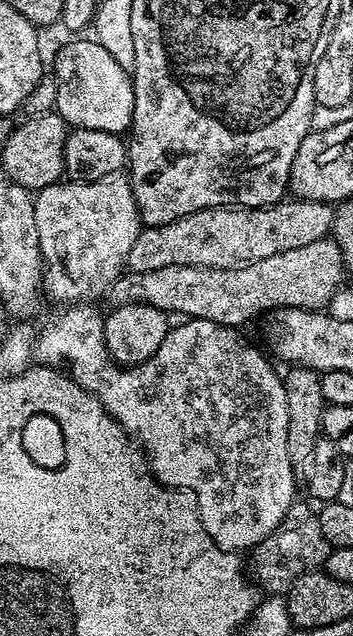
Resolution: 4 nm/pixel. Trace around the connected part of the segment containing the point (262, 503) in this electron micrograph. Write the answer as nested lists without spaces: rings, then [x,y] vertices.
[[[72,304],[70,307],[64,308],[67,309],[64,313],[57,314],[43,330],[40,328],[35,338],[34,360],[38,364],[48,367],[67,367],[63,365],[71,365],[69,376],[86,393],[93,394],[105,407],[105,411],[109,411],[111,418],[143,450],[150,464],[151,474],[162,485],[168,485],[170,489],[181,489],[190,491],[193,494],[203,530],[213,539],[213,543],[217,543],[217,547],[221,547],[227,553],[238,554],[242,554],[244,552],[243,549],[246,549],[246,551],[253,550],[256,545],[261,544],[282,523],[282,517],[289,511],[291,503],[297,497],[295,495],[297,478],[293,471],[291,456],[289,455],[289,406],[285,404],[285,387],[283,386],[283,378],[280,370],[275,370],[267,362],[262,351],[257,346],[250,345],[239,334],[242,332],[238,328],[230,325],[222,325],[221,323],[213,323],[209,319],[201,319],[200,317],[180,320],[181,323],[176,329],[175,326],[168,328],[165,339],[161,339],[161,347],[157,347],[157,351],[149,359],[145,359],[145,363],[128,365],[126,367],[117,365],[112,361],[109,351],[105,347],[105,331],[103,330],[104,314],[102,312],[98,313],[91,305],[94,304]]]

